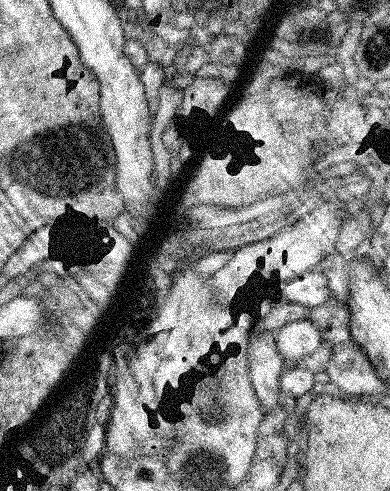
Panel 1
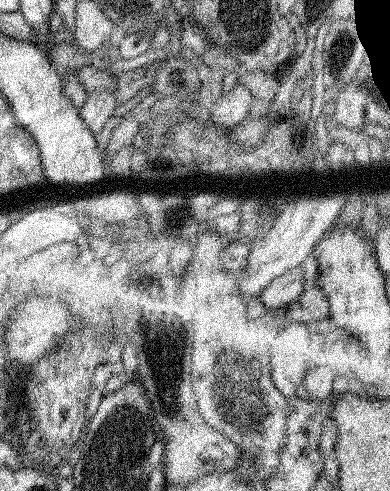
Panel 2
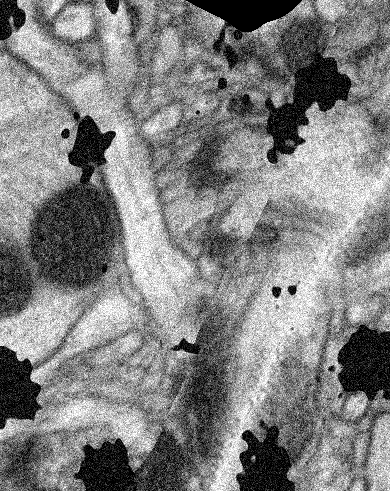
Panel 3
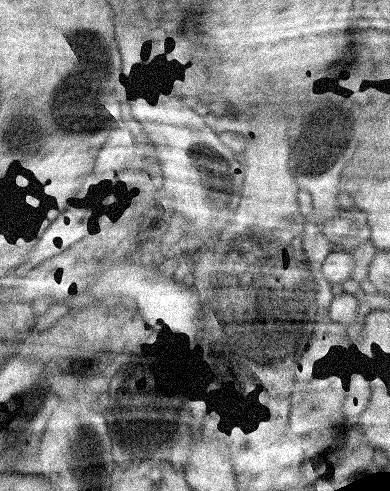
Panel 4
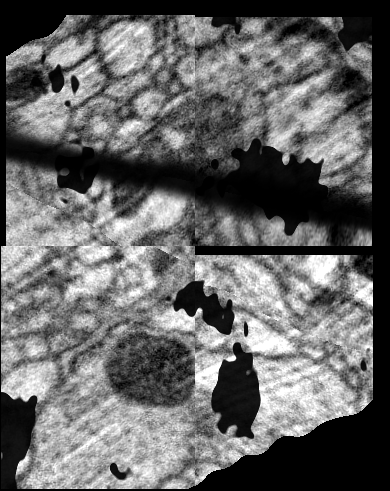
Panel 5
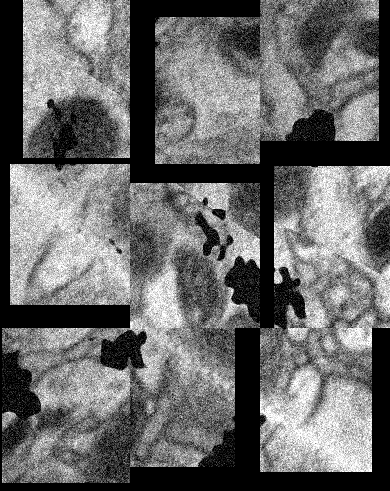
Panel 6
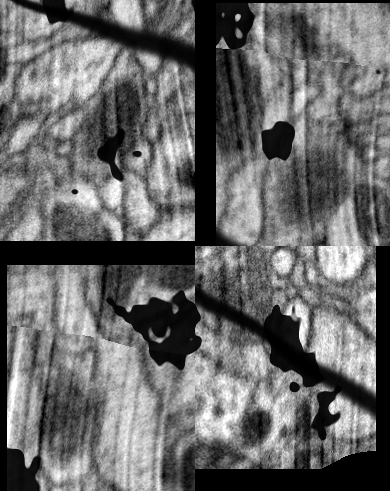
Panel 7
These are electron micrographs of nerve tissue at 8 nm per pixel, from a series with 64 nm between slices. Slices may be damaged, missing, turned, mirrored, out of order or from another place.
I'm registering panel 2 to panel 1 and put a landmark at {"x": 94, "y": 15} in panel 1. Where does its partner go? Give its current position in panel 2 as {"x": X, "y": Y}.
{"x": 24, "y": 62}

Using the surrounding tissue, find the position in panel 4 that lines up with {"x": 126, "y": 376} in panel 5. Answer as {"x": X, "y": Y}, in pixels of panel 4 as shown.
{"x": 80, "y": 42}

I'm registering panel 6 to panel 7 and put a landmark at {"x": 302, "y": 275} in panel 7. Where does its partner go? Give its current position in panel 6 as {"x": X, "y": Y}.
{"x": 316, "y": 342}

